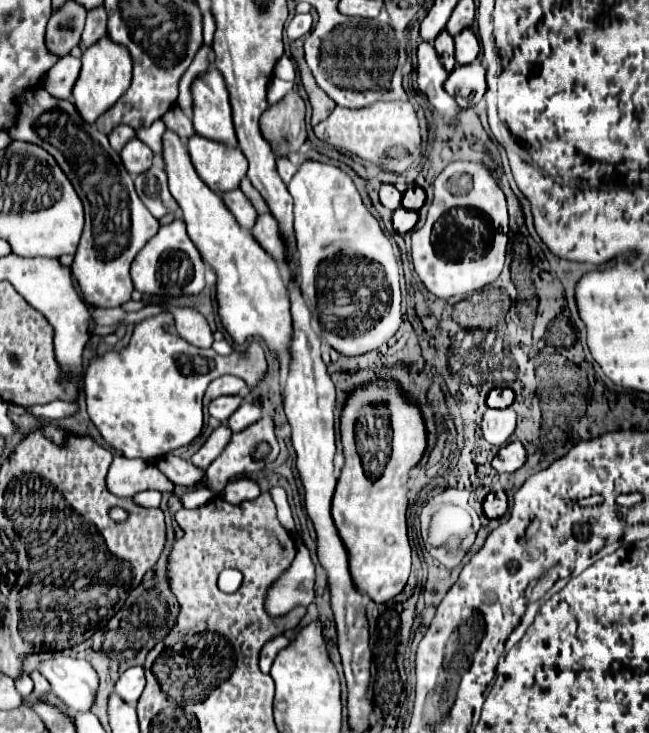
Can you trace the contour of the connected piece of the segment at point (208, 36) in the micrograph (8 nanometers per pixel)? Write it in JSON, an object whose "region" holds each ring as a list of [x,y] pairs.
{"region":[[[202,12],[202,16],[204,16],[204,44],[210,46],[212,38],[214,38],[216,24],[214,24],[214,18],[212,18],[212,12]]]}

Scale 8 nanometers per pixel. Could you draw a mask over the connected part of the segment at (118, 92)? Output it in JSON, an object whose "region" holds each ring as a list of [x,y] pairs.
{"region":[[[106,34],[96,44],[92,44],[92,48],[84,50],[82,72],[80,78],[76,80],[76,88],[72,90],[72,102],[78,108],[80,116],[88,124],[94,124],[94,120],[100,114],[104,114],[120,96],[124,96],[130,82],[132,82],[132,56],[128,48],[124,48],[124,44],[116,44]]]}

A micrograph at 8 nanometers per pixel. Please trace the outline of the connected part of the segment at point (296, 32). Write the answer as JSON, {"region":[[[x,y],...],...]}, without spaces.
{"region":[[[296,14],[290,24],[288,24],[288,38],[290,40],[296,40],[296,38],[302,38],[306,32],[310,32],[312,28],[312,16],[310,14]]]}

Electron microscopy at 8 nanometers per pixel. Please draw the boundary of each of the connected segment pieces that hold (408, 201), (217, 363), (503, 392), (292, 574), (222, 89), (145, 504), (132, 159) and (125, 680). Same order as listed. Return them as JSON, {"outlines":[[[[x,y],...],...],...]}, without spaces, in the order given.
{"outlines":[[[[412,186],[412,188],[408,188],[408,190],[404,192],[402,206],[404,206],[406,210],[420,210],[422,204],[424,204],[424,200],[426,200],[424,190],[422,190],[420,186]]],[[[164,314],[142,320],[134,328],[130,346],[90,360],[84,376],[90,420],[102,438],[112,448],[122,450],[126,458],[150,461],[190,444],[202,432],[202,398],[214,378],[234,374],[244,378],[248,388],[254,388],[266,374],[260,342],[250,342],[244,356],[220,356],[212,348],[202,350],[184,342],[178,334],[166,332],[164,325]]],[[[494,388],[488,394],[490,408],[508,408],[514,402],[514,392],[510,388]]],[[[298,544],[296,556],[288,566],[288,572],[268,588],[266,612],[270,616],[284,616],[296,604],[308,606],[314,600],[315,566],[304,544]]],[[[214,66],[192,84],[192,98],[194,130],[208,140],[222,142],[230,148],[238,148],[228,90],[222,74]]],[[[144,490],[144,492],[138,492],[136,496],[132,496],[132,500],[136,504],[140,504],[142,508],[158,508],[160,500],[162,500],[162,492],[158,492],[158,490]]],[[[138,138],[130,140],[130,142],[124,146],[124,150],[120,152],[120,156],[122,156],[124,168],[126,168],[128,174],[132,174],[132,176],[138,176],[140,172],[146,172],[146,170],[152,166],[152,158],[154,158],[152,150],[150,150],[144,142],[140,142]]],[[[134,666],[134,668],[128,668],[120,680],[116,682],[116,692],[122,696],[124,702],[128,704],[136,704],[142,690],[146,686],[146,680],[144,680],[144,668],[142,666]]]]}

